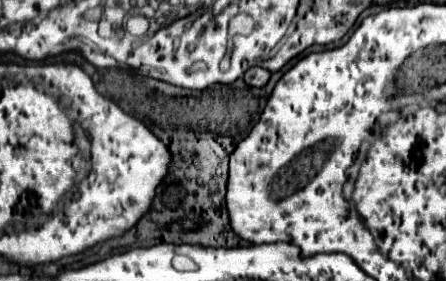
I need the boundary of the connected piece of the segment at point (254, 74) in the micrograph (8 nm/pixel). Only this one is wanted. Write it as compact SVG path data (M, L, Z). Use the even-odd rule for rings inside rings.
M252 67L244 75L244 81L250 87L264 87L268 83L268 79L270 79L270 73L266 69L262 69L262 67Z

